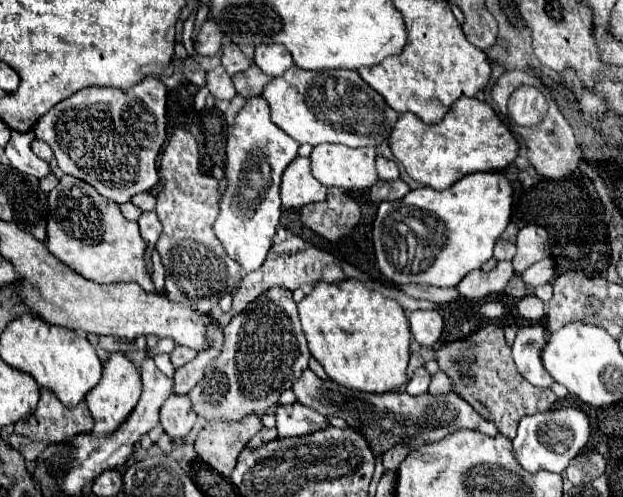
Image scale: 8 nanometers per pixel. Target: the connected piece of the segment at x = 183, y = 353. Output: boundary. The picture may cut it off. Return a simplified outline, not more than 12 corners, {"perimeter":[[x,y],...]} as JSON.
{"perimeter":[[177,345],[171,353],[173,367],[183,367],[197,353]]}

